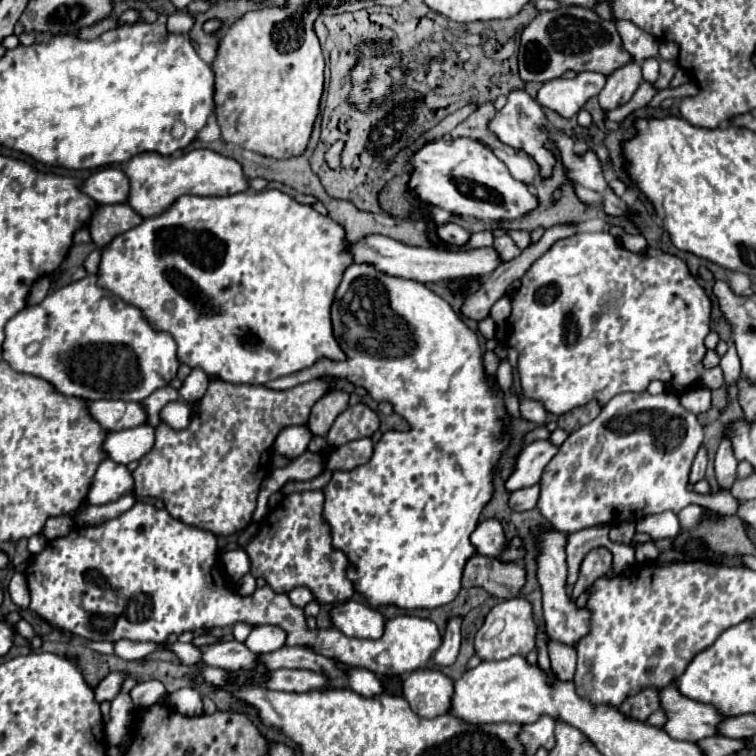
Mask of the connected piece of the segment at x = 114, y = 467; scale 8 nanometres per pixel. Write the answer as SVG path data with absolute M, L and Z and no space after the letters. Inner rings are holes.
M102 460L94 472L88 488L88 500L92 504L108 504L116 496L124 496L132 490L132 474L124 464L112 464L112 460Z

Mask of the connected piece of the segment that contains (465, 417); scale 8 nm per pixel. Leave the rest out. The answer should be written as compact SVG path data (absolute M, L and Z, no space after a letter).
M352 264L346 268L342 282L336 290L334 302L332 302L332 328L334 328L334 338L338 340L340 348L346 354L346 360L338 362L338 360L328 360L328 358L320 358L314 366L300 370L296 374L278 378L278 380L270 380L266 386L272 390L288 390L290 384L298 386L316 378L346 378L356 386L362 386L368 390L368 394L374 400L388 400L394 404L394 412L398 412L400 416L404 416L410 424L410 432L386 432L382 436L382 440L374 446L374 456L368 464L362 464L358 468L354 468L352 472L334 472L330 484L324 488L324 518L328 520L330 528L332 528L332 538L334 538L334 546L340 548L352 562L354 568L348 568L348 578L354 582L356 590L360 594L364 594L368 598L368 602L372 606L380 606L380 604L394 604L398 608L438 608L444 606L448 602L452 602L456 598L456 594L460 592L460 580L462 580L462 570L464 570L464 560L468 560L468 556L472 556L472 552L476 552L476 548L470 542L470 534L476 530L478 526L478 518L480 512L484 508L484 504L492 498L492 470L498 464L498 458L502 454L502 450L508 446L508 440L502 436L506 424L508 424L508 414L504 408L504 394L502 390L496 392L492 388L492 384L488 382L488 376L484 374L484 366L482 366L482 350L478 346L478 338L476 334L462 322L462 318L450 308L450 304L446 300L442 300L440 296L436 296L432 290L428 290L424 284L414 282L414 280L406 280L406 278L396 278L396 276L384 276L382 272L376 272L376 268L368 268L368 264Z

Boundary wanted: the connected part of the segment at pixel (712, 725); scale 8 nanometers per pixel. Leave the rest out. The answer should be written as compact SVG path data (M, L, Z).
M676 684L660 690L660 708L666 714L662 730L674 740L698 742L718 734L716 724L722 716L716 716L708 704L696 704L694 700L682 696Z

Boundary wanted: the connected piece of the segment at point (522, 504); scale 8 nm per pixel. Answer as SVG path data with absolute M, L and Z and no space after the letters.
M528 486L528 488L522 488L522 490L516 490L510 494L508 498L508 506L512 510L532 510L536 506L536 500L538 500L538 494L540 494L540 486Z

